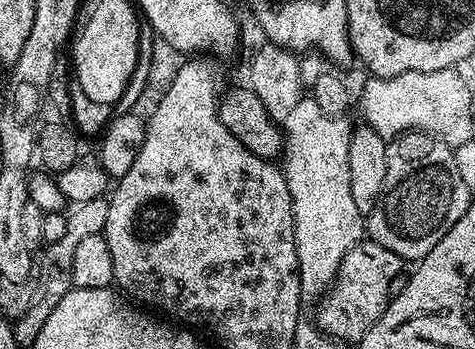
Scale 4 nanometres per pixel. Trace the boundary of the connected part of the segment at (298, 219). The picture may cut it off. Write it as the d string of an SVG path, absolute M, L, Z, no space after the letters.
M303 96L300 103L296 103L296 108L288 114L288 119L284 123L284 158L286 162L281 162L280 168L282 174L286 176L288 183L288 191L292 195L292 215L294 216L294 238L296 239L296 259L298 260L298 274L300 275L300 283L302 284L302 295L306 299L317 299L334 284L336 275L340 271L340 263L344 259L344 255L348 255L348 251L352 247L356 247L358 242L363 240L364 234L367 232L368 225L364 220L362 212L356 208L356 203L352 200L352 183L348 179L348 147L350 146L350 134L352 125L346 122L342 117L329 117L320 111L320 107L314 102L313 96Z

